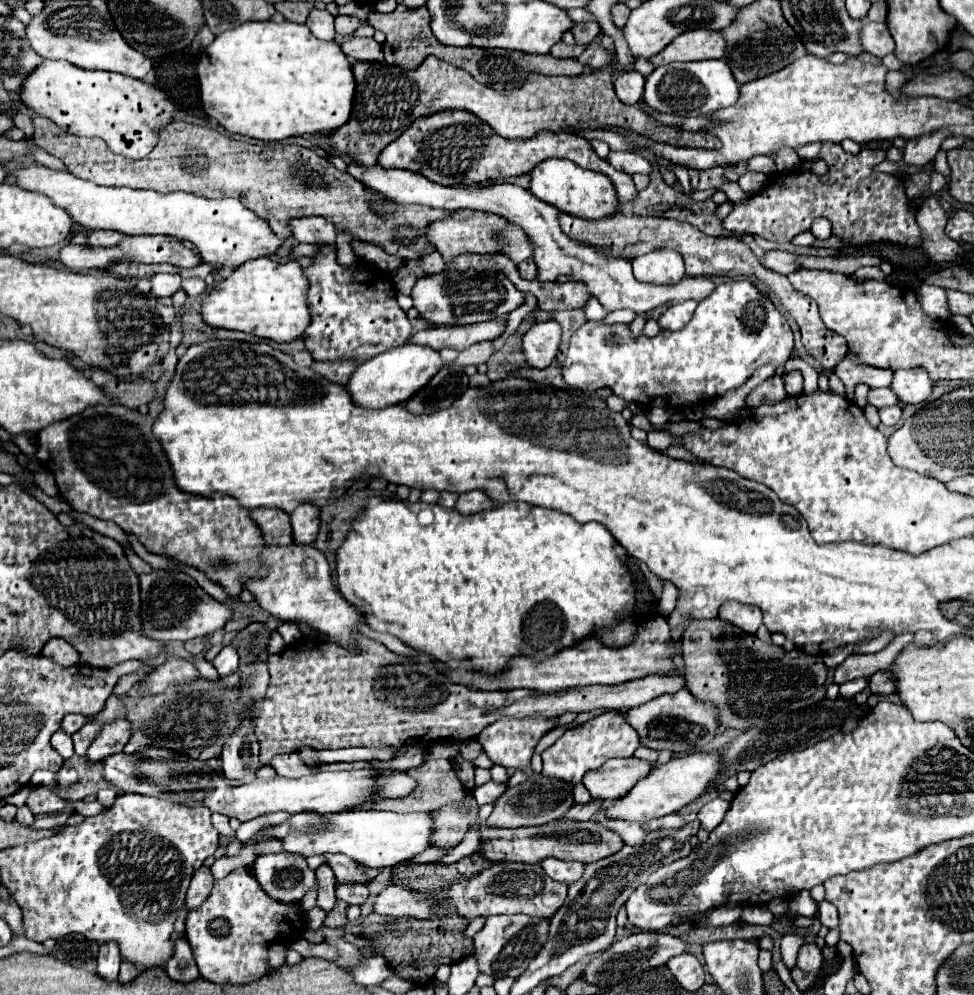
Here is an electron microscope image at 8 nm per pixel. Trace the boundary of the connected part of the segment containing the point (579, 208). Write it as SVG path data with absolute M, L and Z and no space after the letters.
M552 158L552 160L538 164L530 172L530 194L542 202L556 206L560 212L584 216L590 220L614 214L618 210L618 200L616 200L616 192L612 188L612 182L604 174L584 170L570 160Z

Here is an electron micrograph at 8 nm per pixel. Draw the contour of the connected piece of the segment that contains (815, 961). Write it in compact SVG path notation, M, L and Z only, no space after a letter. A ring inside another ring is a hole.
M804 942L798 950L798 968L806 972L818 972L822 966L822 952L814 942Z

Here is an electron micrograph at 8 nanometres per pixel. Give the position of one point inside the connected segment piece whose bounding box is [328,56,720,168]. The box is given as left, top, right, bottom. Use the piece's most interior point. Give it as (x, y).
(388, 99)

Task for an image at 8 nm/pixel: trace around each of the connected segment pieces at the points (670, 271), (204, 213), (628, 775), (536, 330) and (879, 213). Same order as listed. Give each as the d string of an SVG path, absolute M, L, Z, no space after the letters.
M656 250L632 260L634 276L650 284L674 284L684 276L684 262L678 252Z
M44 164L18 166L14 170L16 186L48 196L56 206L68 210L72 220L86 230L116 230L122 234L168 234L178 240L192 242L206 264L236 268L250 258L270 256L282 244L270 226L254 212L244 208L240 200L210 200L192 192L154 192L138 188L98 186L76 178L70 172L54 170Z
M636 756L630 758L612 758L602 768L588 772L582 778L582 784L590 792L592 798L598 798L604 802L604 806L616 804L630 788L648 776L650 770L654 770L656 762L646 762Z
M556 320L534 324L522 338L522 346L528 364L534 368L546 368L560 350L562 326Z
M826 142L820 158L830 166L826 176L816 176L812 172L794 172L786 176L774 174L770 184L760 194L750 196L746 202L734 204L732 212L724 218L724 228L740 234L758 234L768 240L790 242L800 232L810 230L814 218L824 216L832 222L832 234L848 238L854 244L880 240L908 246L920 244L920 228L914 220L916 212L906 198L902 180L882 172L872 172L872 166L886 158L882 150L862 148L860 154L852 156L846 154L840 144Z

